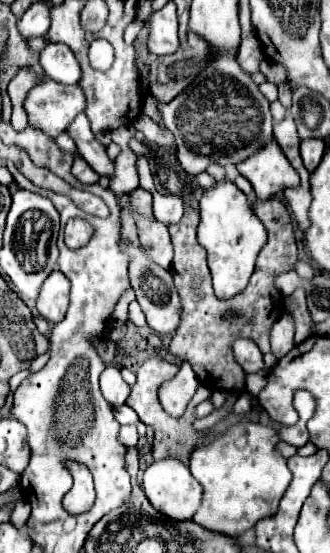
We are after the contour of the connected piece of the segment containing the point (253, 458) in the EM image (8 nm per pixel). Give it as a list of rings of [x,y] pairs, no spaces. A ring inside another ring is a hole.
[[[239,422],[213,442],[197,446],[191,454],[191,474],[203,486],[203,500],[195,522],[211,532],[239,536],[259,520],[277,512],[279,500],[291,482],[287,460],[275,452],[279,436],[273,428],[253,422]]]

